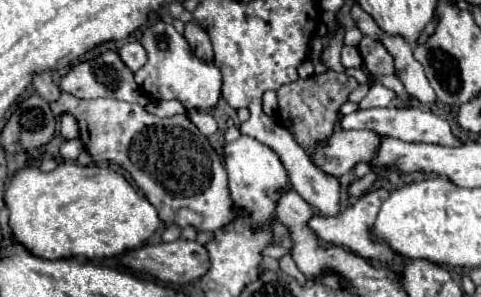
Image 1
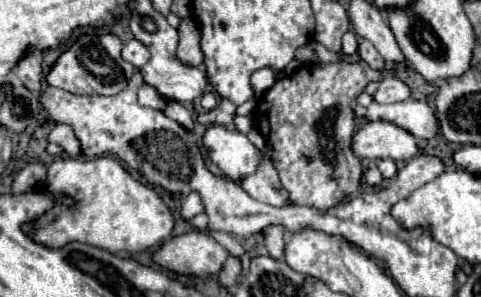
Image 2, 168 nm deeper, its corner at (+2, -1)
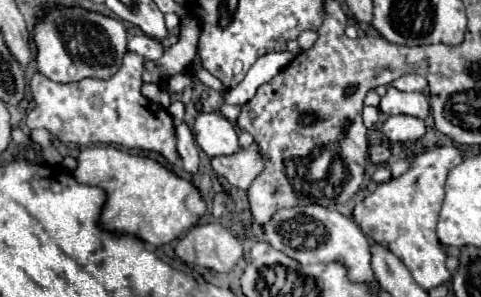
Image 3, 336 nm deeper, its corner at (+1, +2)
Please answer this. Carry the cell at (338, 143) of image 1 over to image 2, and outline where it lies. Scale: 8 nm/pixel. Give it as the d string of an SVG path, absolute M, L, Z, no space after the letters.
M371 121L353 137L355 153L361 159L393 159L409 161L417 155L419 141L407 129L389 121Z

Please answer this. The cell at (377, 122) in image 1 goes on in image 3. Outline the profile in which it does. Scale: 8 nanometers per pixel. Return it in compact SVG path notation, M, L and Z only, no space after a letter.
M388 86L388 92L380 100L380 112L388 114L406 114L420 120L426 120L430 114L428 98L422 92L400 92Z

